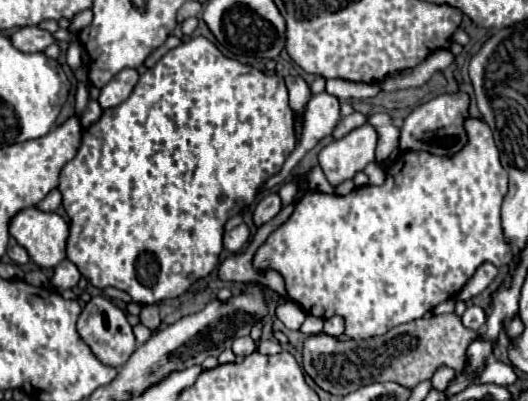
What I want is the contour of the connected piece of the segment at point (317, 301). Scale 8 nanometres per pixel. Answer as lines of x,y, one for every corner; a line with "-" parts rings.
467,119
467,135
469,135
469,143
467,147
451,157
451,159
443,159
437,155
427,155
427,153
417,153
417,151
403,151
401,159
393,161
393,165
387,169
387,179
381,187
359,187
349,195
327,195
327,193
319,193
313,191
311,195
305,195
293,209
291,217
279,227
275,229
269,239
257,249
255,259
253,259
253,267
269,267
273,271
279,271
281,277
285,279
285,287
287,293
293,301
297,301
305,313
321,317
321,319
329,319
333,315
341,315
345,319
345,333
351,339
369,339
375,335
385,335
389,329
415,321
419,317
423,317
427,311
435,309
439,303
443,303
449,297
455,297
465,283
473,277
473,273
477,271
477,267
481,263
493,263
497,267
509,265
511,263
511,247
507,247
507,243
503,243
503,229
501,229
501,203
503,197
507,195
507,171
501,167
499,163
499,151
495,147
491,129
477,119

